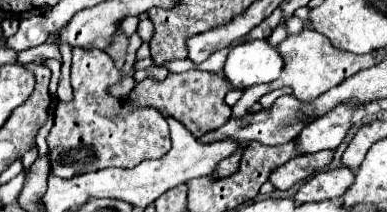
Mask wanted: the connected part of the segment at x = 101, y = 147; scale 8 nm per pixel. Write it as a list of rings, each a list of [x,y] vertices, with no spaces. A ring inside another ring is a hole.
[[[73,47],[73,63],[71,63],[71,87],[73,101],[59,103],[55,111],[55,125],[47,137],[49,143],[49,159],[51,171],[57,177],[71,179],[79,173],[99,171],[105,167],[135,167],[145,157],[143,155],[165,155],[171,145],[169,125],[165,117],[155,107],[137,107],[131,99],[119,99],[109,93],[109,89],[123,79],[123,71],[113,65],[113,59],[99,49],[83,49]]]

